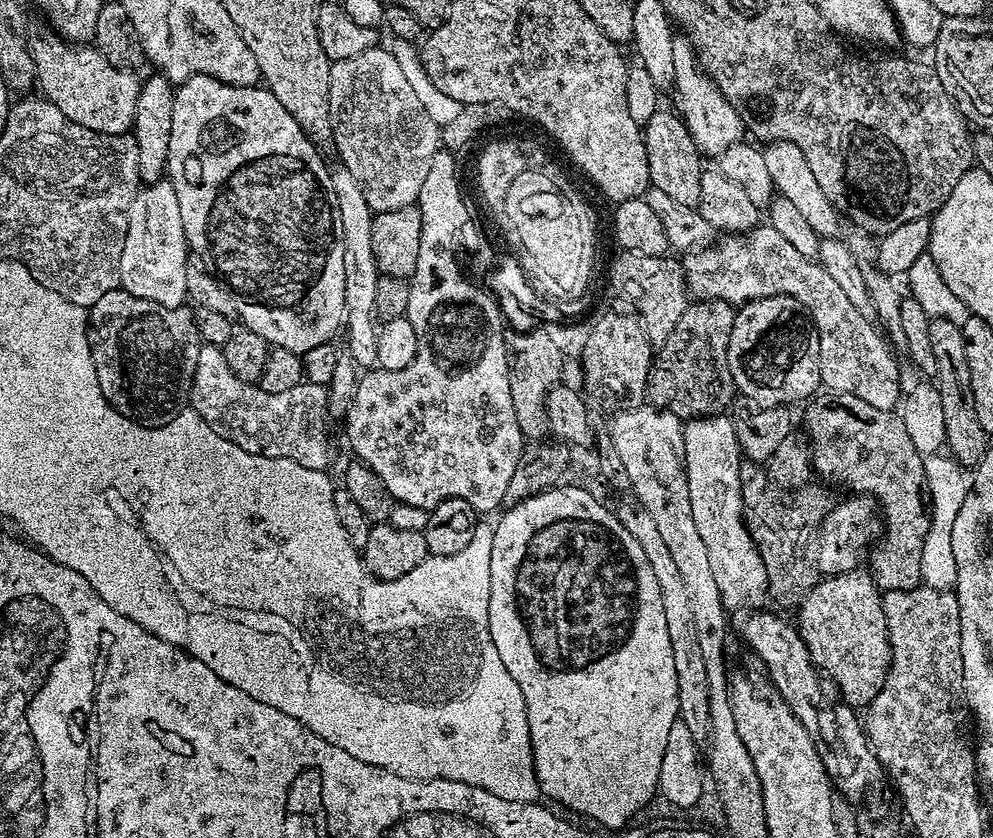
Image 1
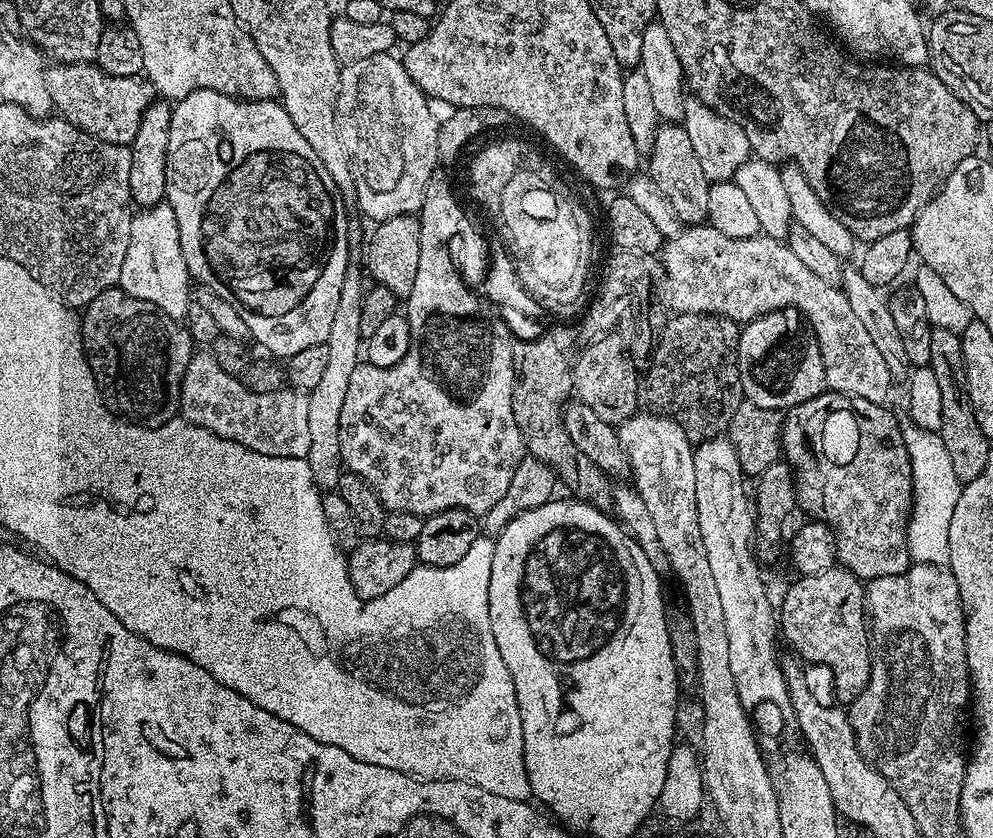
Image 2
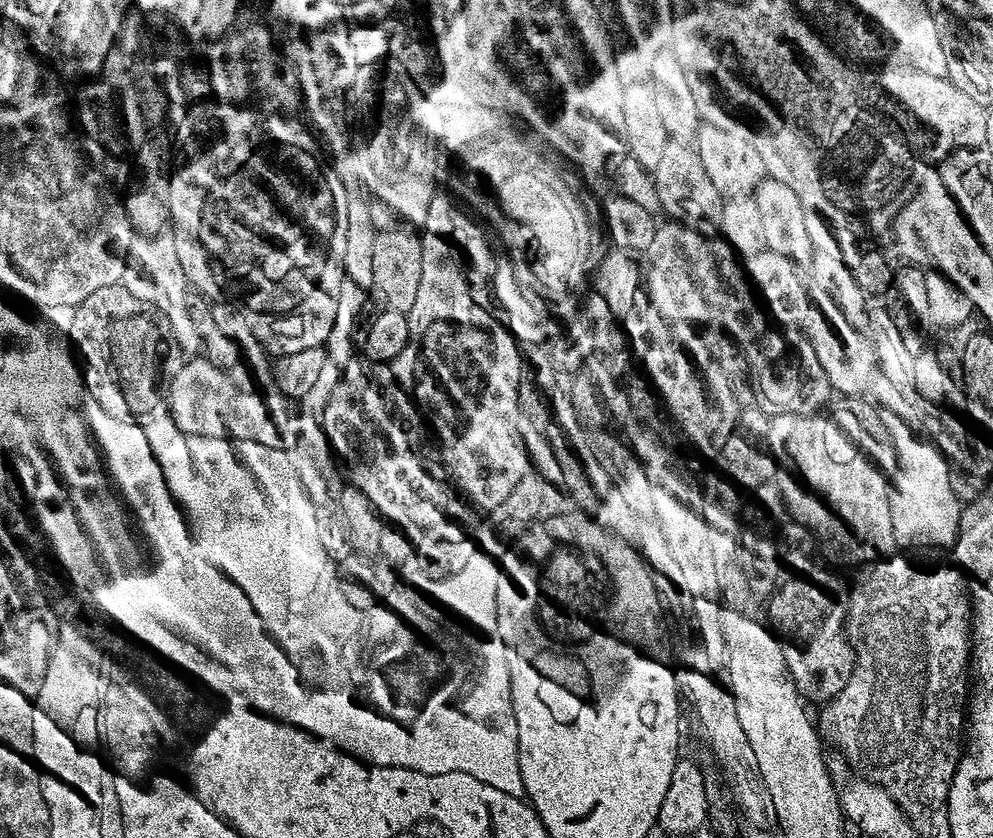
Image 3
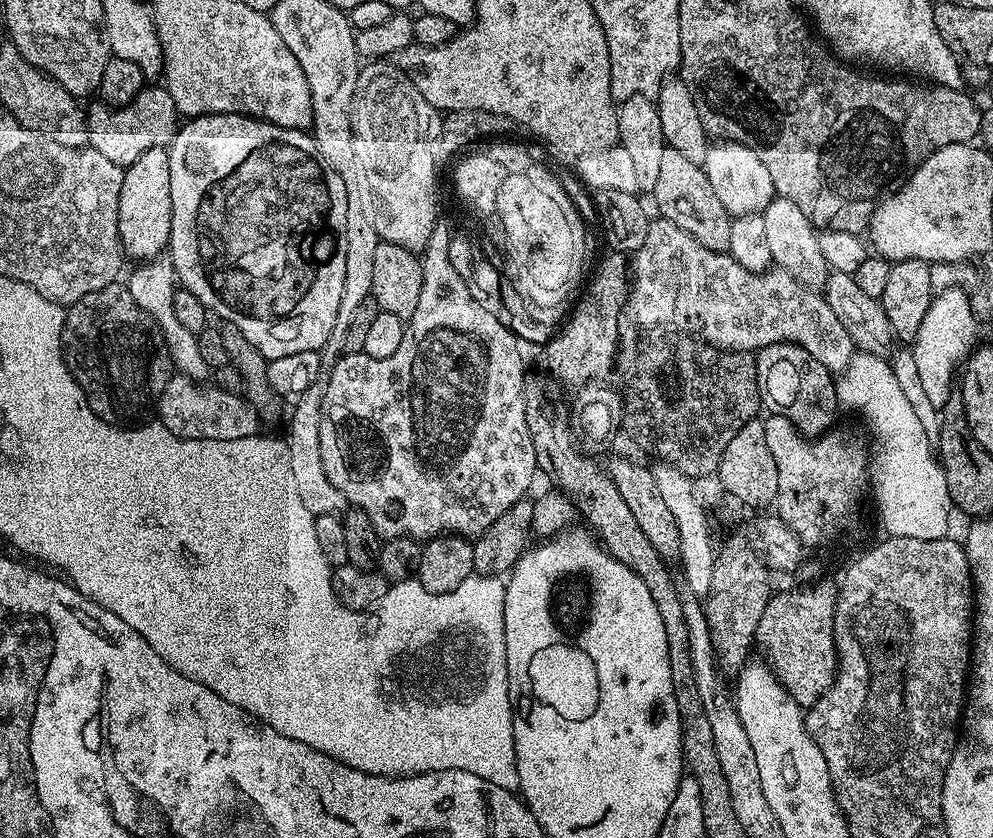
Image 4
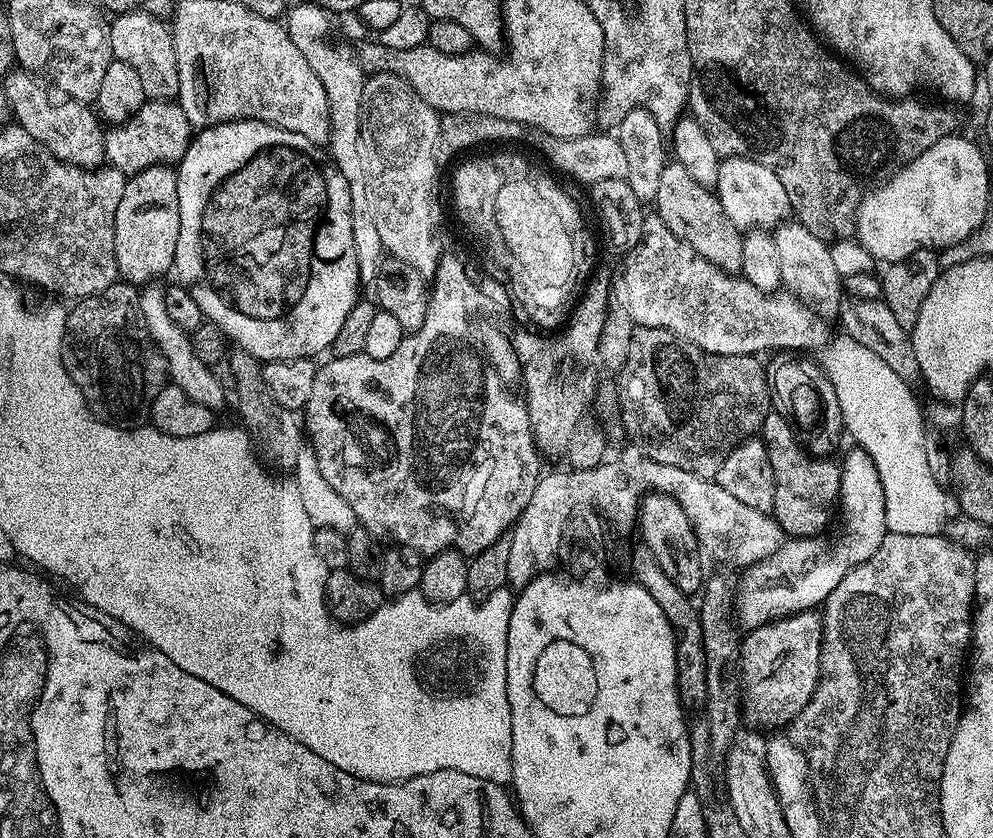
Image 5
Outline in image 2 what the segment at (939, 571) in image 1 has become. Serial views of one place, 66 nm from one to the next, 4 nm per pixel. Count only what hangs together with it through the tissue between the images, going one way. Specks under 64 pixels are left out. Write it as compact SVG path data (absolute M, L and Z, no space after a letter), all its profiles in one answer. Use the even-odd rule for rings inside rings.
M911 422L903 425L906 450L910 454L912 467L912 510L908 517L908 554L918 564L948 563L948 547L950 546L950 518L954 518L954 506L958 506L960 480L954 474L954 465L950 462L950 454L946 454L946 446L939 434L927 432Z

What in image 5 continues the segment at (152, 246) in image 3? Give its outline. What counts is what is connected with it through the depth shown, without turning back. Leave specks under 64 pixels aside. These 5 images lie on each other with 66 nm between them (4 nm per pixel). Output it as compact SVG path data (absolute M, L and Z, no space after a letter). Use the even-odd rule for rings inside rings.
M160 286L145 287L140 292L140 309L146 318L150 338L158 346L158 350L166 362L169 381L177 384L194 402L213 410L219 410L224 404L226 393L214 379L211 367L206 362L202 362L202 358L198 358L198 354L194 354L191 335L182 331L180 327L174 326L174 321L170 319L170 314L166 314L164 288Z

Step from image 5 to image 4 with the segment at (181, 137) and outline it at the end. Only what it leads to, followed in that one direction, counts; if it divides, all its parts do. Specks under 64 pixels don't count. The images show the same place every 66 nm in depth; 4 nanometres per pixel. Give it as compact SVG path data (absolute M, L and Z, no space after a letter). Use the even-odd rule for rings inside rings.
M145 86L128 104L116 107L97 102L87 105L88 144L98 154L102 154L110 162L122 169L129 168L146 150L163 148L172 142L178 131L178 113L174 106L174 98L168 93L167 87L151 88Z

